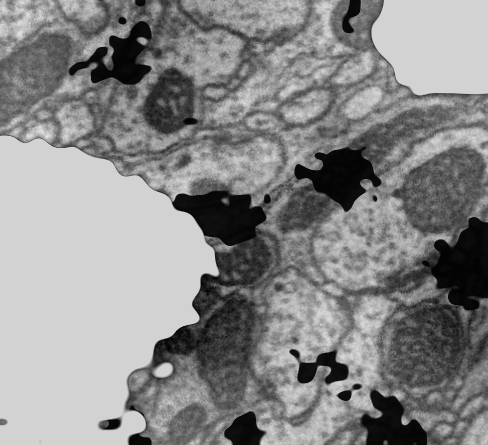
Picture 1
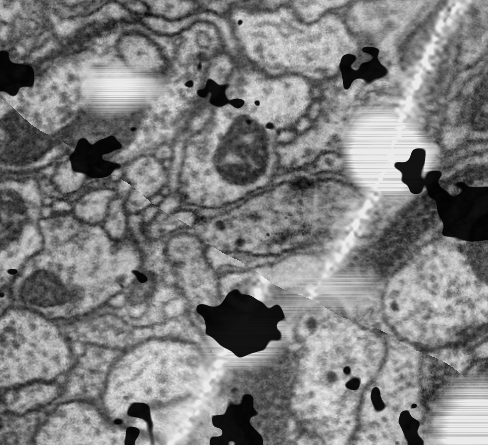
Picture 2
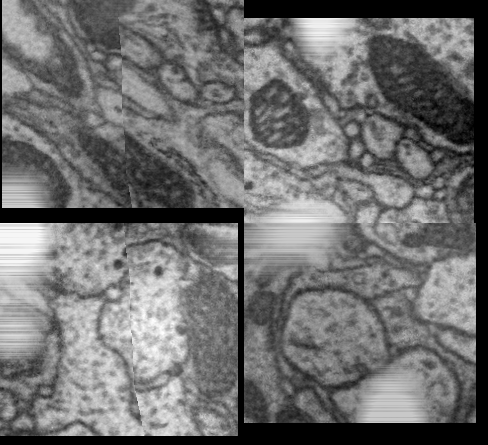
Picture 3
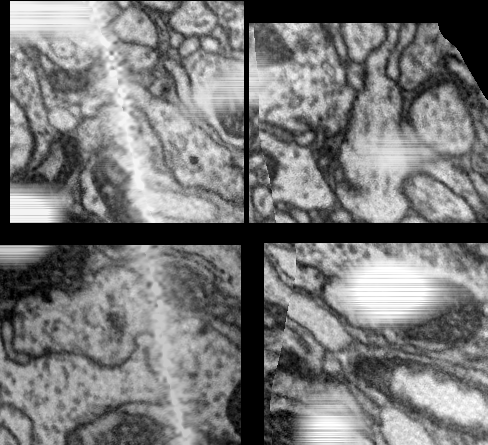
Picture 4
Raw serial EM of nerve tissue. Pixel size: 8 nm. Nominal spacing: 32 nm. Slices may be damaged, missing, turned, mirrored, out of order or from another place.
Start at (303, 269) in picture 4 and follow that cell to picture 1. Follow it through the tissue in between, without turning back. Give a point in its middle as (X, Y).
(303, 111)

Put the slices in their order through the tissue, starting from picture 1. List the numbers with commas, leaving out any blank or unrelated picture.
1, 2, 3, 4

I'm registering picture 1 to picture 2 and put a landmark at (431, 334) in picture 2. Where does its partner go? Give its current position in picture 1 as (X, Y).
(359, 277)

